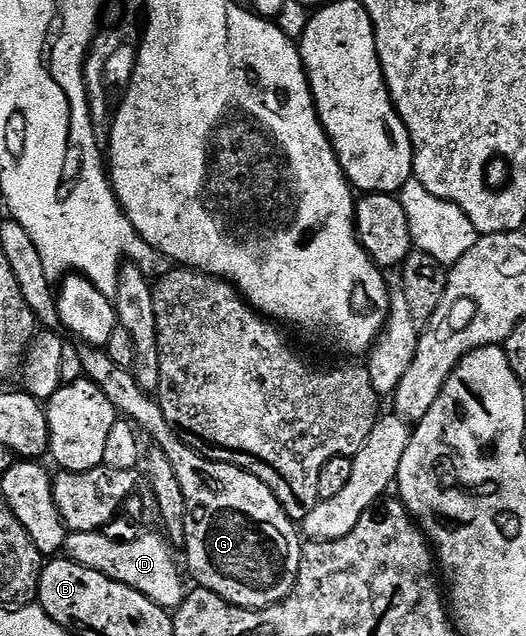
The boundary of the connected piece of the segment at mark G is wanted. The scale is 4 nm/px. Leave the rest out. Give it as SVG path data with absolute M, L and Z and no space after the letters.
M82 346L81 360L85 370L84 378L89 379L115 405L117 411L124 418L132 421L140 432L148 438L151 437L153 445L161 451L170 461L175 475L179 478L179 485L183 488L184 501L187 506L185 518L185 546L187 553L188 574L198 586L214 592L236 607L257 610L269 607L273 603L280 603L289 595L290 589L297 583L298 569L301 564L301 548L303 539L296 525L289 515L279 505L278 498L271 493L265 482L246 470L226 463L216 462L199 454L186 445L171 429L170 423L163 416L160 402L152 394L146 393L128 367L115 365L109 354L100 347Z

